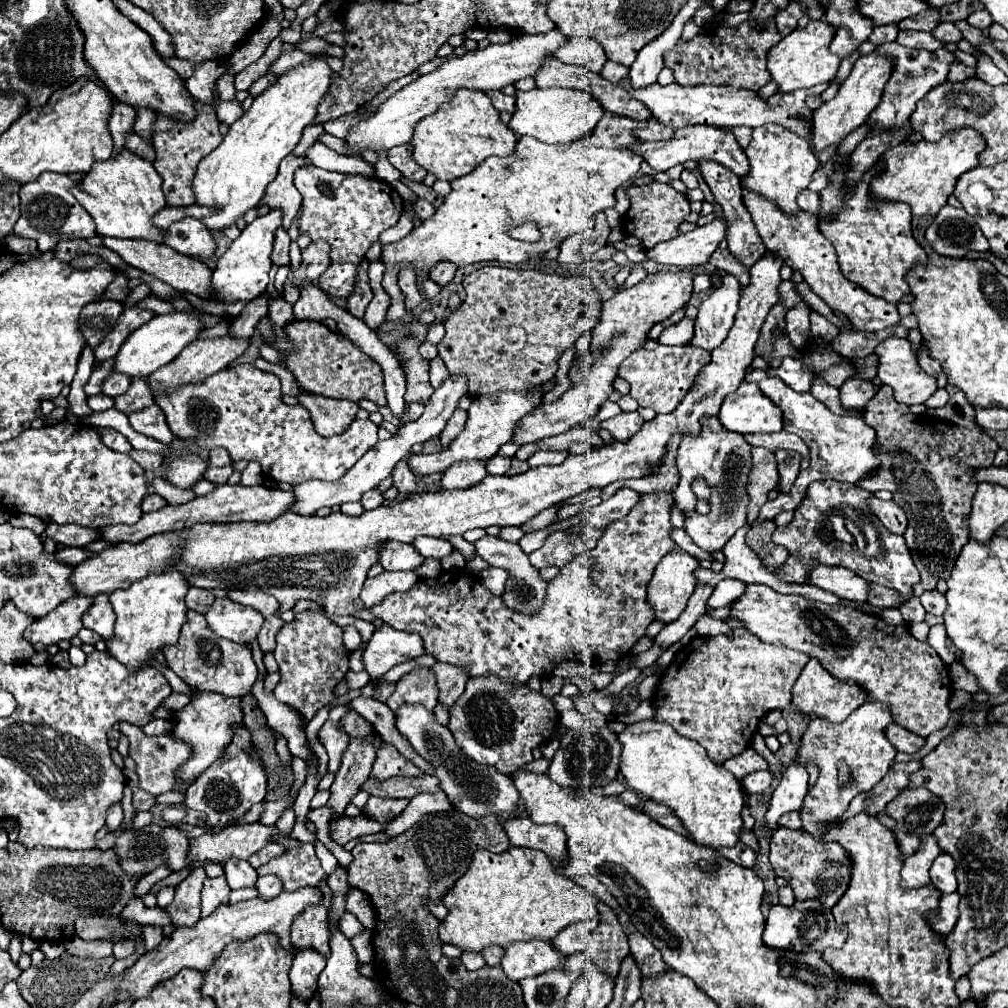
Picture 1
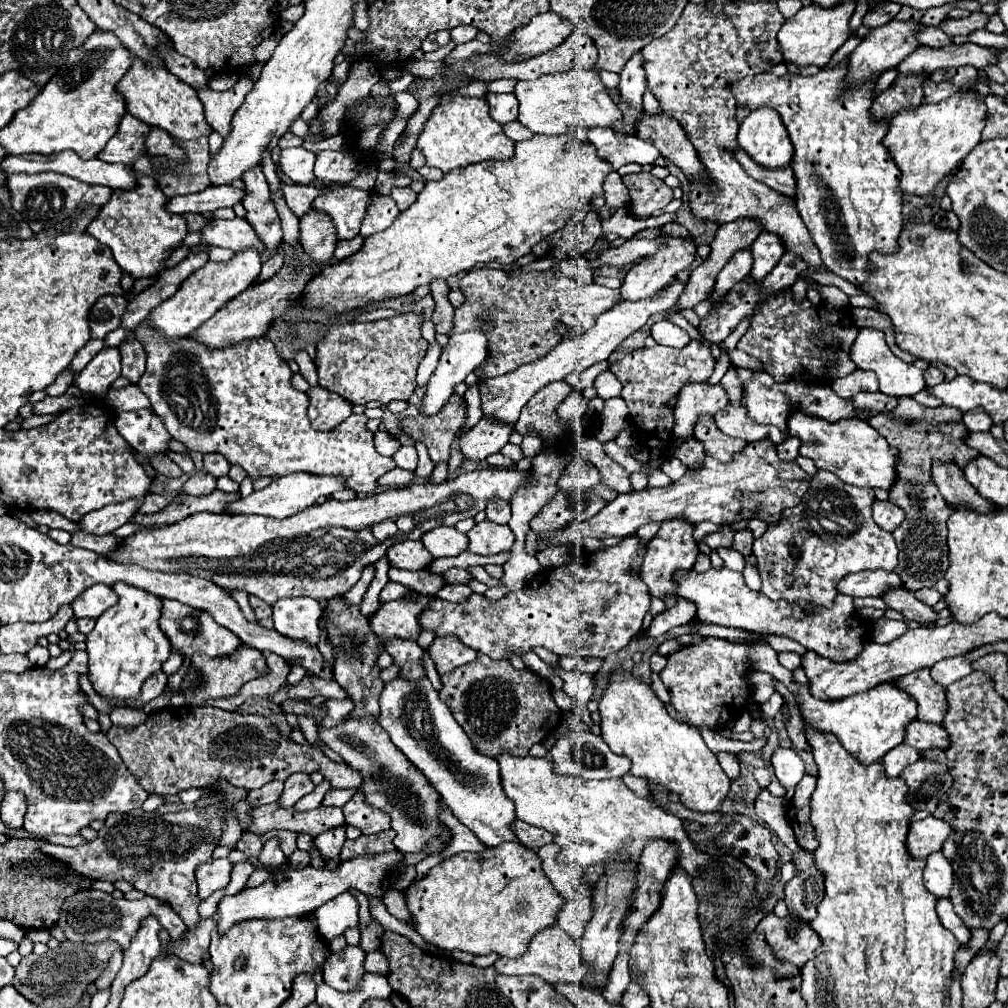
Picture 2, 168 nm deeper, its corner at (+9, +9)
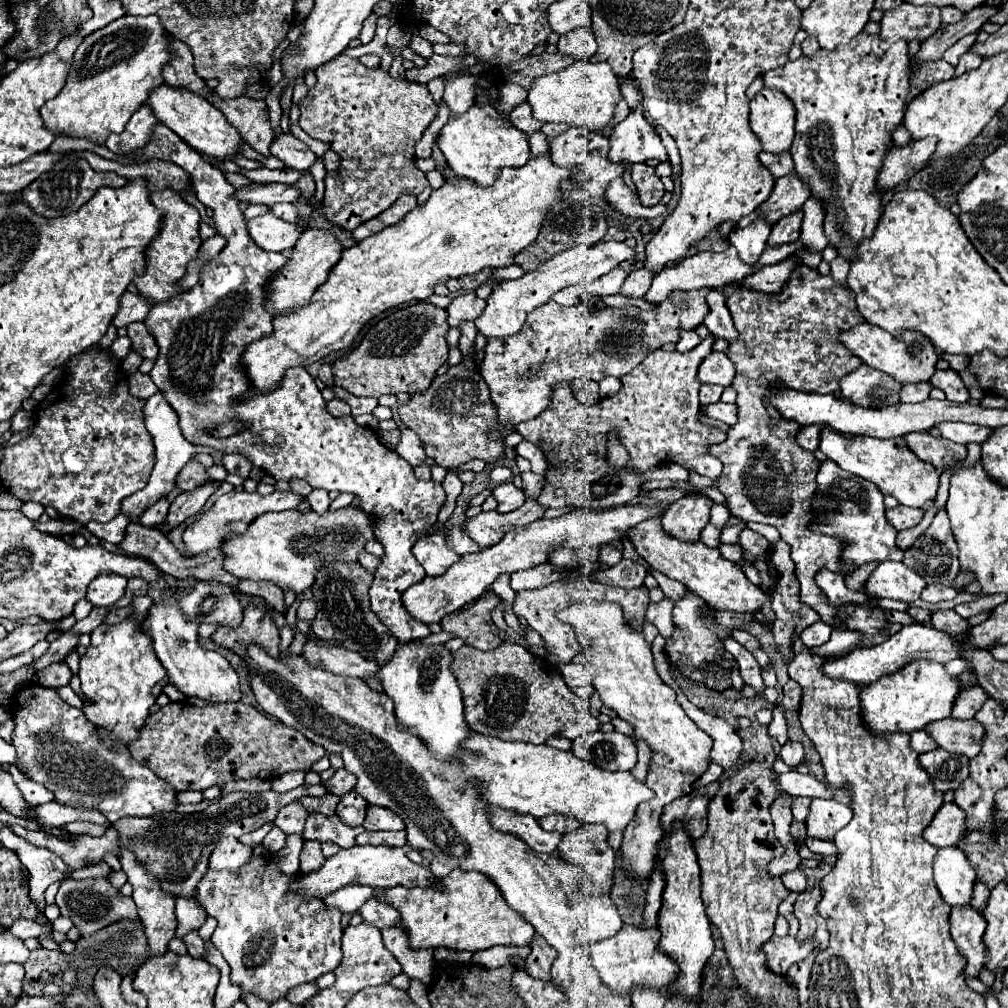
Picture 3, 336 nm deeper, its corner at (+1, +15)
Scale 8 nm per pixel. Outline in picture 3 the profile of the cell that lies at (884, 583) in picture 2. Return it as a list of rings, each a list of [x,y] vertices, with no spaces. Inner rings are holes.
[[[881,562],[865,582],[865,592],[869,596],[915,602],[925,586],[927,582],[903,562]]]

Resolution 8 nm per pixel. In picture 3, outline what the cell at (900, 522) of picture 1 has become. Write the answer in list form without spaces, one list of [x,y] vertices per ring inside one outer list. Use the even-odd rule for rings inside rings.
[[[895,506],[891,510],[887,510],[887,520],[895,530],[905,530],[905,528],[913,528],[921,522],[923,518],[923,510],[919,508],[907,508],[907,506]]]

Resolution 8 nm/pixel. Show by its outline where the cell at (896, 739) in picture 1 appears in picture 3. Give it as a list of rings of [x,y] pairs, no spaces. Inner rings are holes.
[[[943,718],[925,728],[929,736],[945,750],[965,754],[969,758],[981,752],[981,740],[985,728],[977,720]]]

